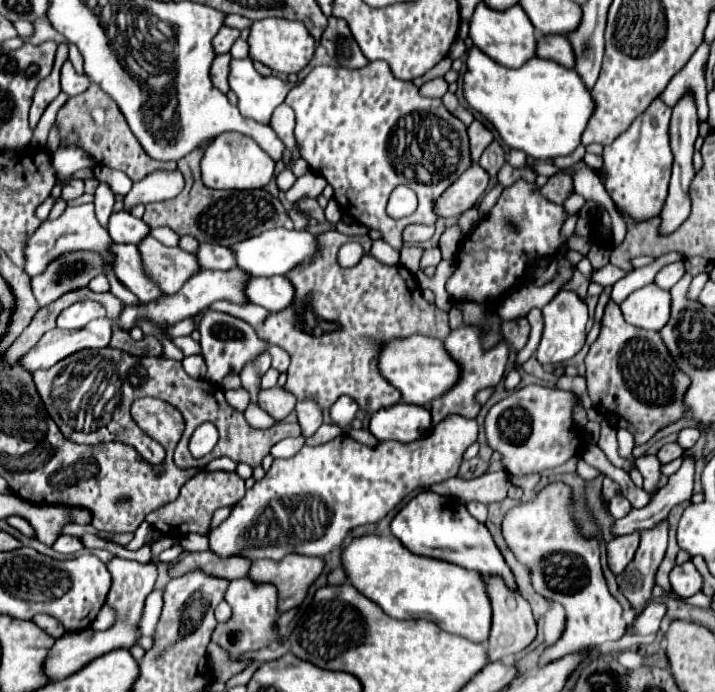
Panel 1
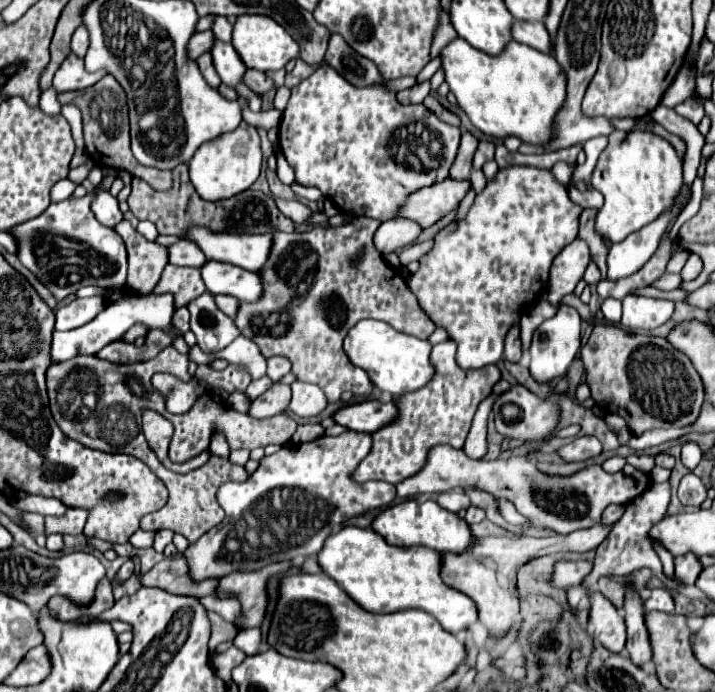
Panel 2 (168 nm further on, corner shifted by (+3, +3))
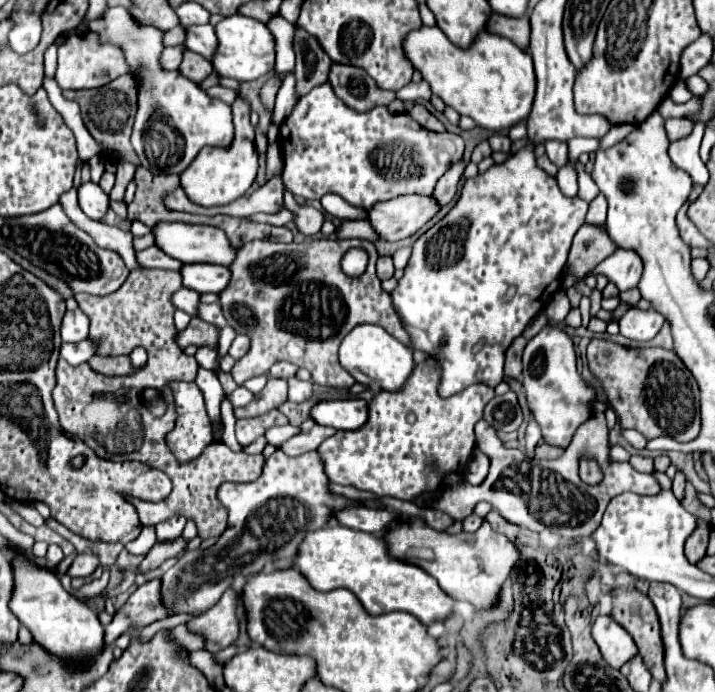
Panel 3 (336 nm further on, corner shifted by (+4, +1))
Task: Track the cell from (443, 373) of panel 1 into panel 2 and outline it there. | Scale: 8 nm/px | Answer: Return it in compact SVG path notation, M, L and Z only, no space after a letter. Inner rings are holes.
M359 321L345 337L343 349L355 367L361 367L371 383L379 389L389 393L393 399L417 391L419 387L427 385L433 369L429 363L429 341L413 339L395 331L391 325L383 321Z

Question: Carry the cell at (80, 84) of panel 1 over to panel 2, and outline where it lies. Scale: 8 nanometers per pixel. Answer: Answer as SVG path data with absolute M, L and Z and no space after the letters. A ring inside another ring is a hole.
M69 53L67 59L61 63L53 77L53 87L61 91L79 91L95 85L107 71L97 71L97 73L87 73L83 67L83 59L79 59L75 53Z

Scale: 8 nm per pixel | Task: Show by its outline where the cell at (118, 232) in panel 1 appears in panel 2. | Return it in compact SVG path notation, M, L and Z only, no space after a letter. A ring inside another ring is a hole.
M99 189L91 201L91 211L95 215L95 219L99 223L103 223L105 227L115 227L115 223L119 223L123 219L123 213L119 211L119 205L117 205L117 199L105 191L105 189Z

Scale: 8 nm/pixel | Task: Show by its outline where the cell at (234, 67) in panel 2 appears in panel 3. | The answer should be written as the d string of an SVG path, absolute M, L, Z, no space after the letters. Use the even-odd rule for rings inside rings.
M198 25L198 27L186 27L186 49L200 53L208 61L212 61L214 51L218 49L218 37L214 33L212 25Z

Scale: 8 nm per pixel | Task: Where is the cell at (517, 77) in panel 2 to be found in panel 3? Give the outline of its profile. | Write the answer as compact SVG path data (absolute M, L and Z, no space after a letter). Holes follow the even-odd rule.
M422 27L406 35L404 53L430 83L432 93L460 115L472 117L478 127L504 131L528 119L536 91L532 57L506 37L484 31L468 49L460 49L438 27Z

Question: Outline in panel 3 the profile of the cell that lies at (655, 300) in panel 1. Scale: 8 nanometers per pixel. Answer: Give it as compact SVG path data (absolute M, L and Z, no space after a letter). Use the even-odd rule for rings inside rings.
M632 307L618 323L620 323L620 333L624 337L636 339L636 341L648 341L660 331L664 321L666 319L654 309L644 311L644 309Z

